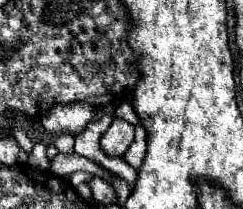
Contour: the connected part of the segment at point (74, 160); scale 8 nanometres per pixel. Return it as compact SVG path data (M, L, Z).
M60 152L56 158L50 160L50 172L52 172L54 176L66 178L66 176L70 176L70 174L76 172L76 170L84 170L84 172L88 172L88 174L92 174L92 176L100 176L100 178L104 178L104 180L110 180L108 172L104 172L104 170L98 168L94 162L90 162L88 158L76 154L76 152L72 152L72 154L62 154L62 152Z

